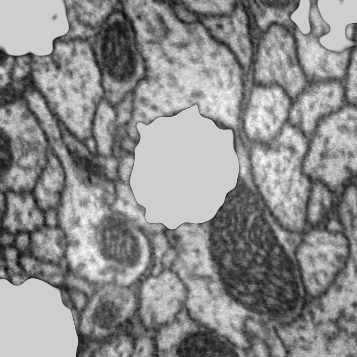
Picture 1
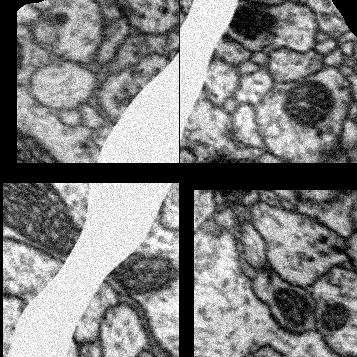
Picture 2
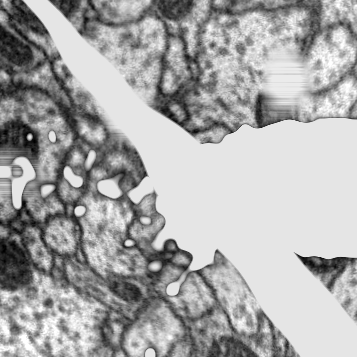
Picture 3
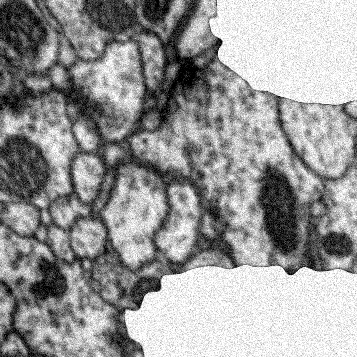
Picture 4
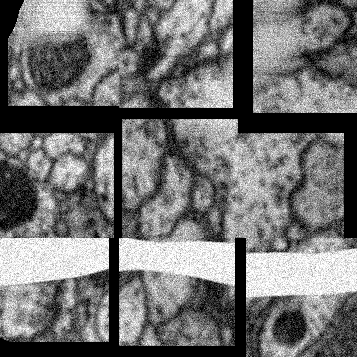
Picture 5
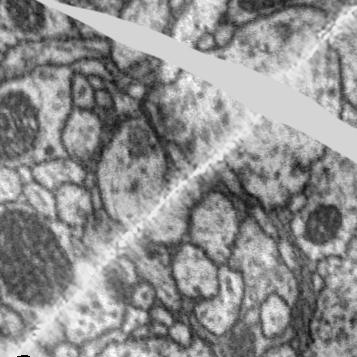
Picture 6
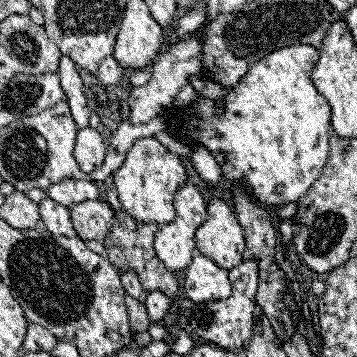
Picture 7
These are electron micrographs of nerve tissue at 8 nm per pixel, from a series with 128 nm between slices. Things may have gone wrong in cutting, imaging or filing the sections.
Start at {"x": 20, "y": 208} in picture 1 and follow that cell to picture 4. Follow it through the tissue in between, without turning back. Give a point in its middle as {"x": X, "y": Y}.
{"x": 64, "y": 213}

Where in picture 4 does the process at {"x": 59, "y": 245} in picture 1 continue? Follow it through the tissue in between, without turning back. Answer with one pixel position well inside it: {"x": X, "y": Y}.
{"x": 88, "y": 241}

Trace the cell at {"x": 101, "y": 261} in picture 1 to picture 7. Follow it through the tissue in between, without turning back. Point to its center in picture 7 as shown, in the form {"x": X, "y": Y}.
{"x": 145, "y": 186}

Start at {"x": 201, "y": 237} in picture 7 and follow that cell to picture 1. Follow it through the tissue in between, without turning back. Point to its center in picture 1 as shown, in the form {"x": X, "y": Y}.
{"x": 162, "y": 299}

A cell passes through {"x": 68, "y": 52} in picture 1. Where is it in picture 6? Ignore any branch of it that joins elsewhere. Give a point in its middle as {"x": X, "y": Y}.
{"x": 145, "y": 18}

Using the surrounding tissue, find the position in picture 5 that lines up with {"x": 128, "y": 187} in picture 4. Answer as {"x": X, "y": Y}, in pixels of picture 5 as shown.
{"x": 129, "y": 128}

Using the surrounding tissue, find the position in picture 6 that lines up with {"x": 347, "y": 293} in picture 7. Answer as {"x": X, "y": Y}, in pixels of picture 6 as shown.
{"x": 344, "y": 284}

